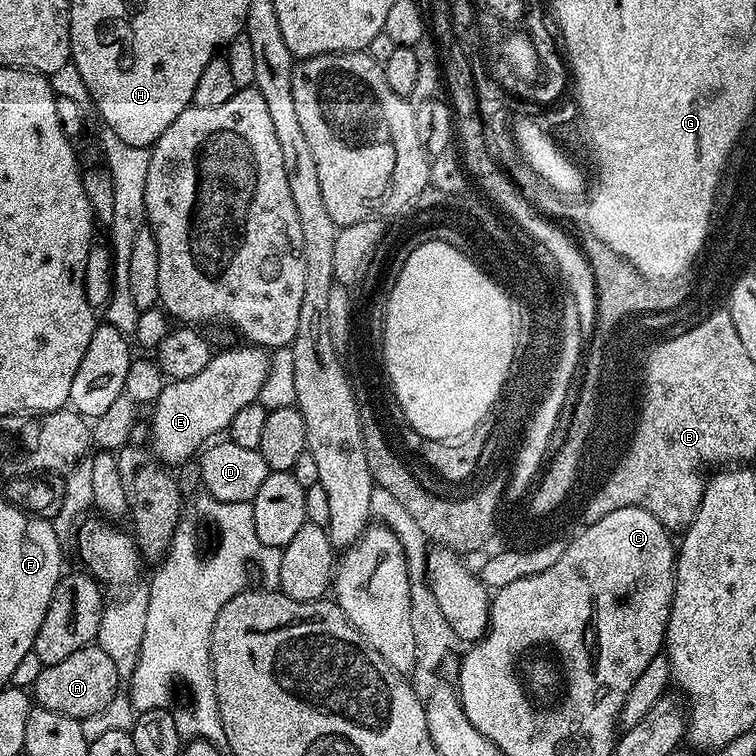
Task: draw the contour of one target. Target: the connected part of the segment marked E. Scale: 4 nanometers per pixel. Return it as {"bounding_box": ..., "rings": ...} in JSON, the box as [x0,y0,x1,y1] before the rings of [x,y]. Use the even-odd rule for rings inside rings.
{"bounding_box":[150,346,269,466],"rings":[[[255,346],[243,347],[217,351],[210,358],[206,370],[194,374],[194,378],[165,383],[162,394],[158,394],[156,403],[150,408],[150,451],[161,464],[179,466],[191,461],[209,441],[227,433],[238,410],[261,399],[260,391],[268,380],[269,353]]]}

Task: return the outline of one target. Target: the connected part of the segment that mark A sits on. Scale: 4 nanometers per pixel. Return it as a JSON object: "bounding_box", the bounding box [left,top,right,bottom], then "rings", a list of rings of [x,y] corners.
{"bounding_box":[30,642,122,721],"rings":[[[93,642],[74,651],[74,654],[67,655],[62,662],[43,666],[30,692],[39,707],[83,721],[106,710],[106,706],[110,706],[121,688],[122,678],[118,674],[118,666],[114,666],[114,661],[110,654],[106,654],[106,650]]]}

